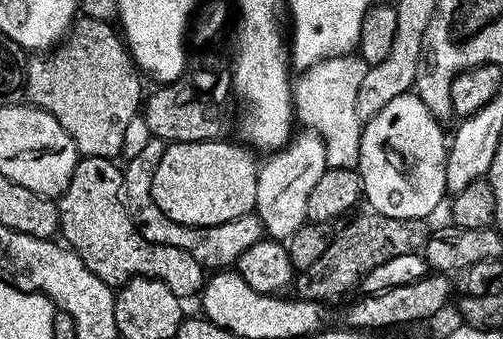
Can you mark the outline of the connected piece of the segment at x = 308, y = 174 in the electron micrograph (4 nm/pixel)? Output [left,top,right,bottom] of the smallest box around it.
[254,131,328,242]

